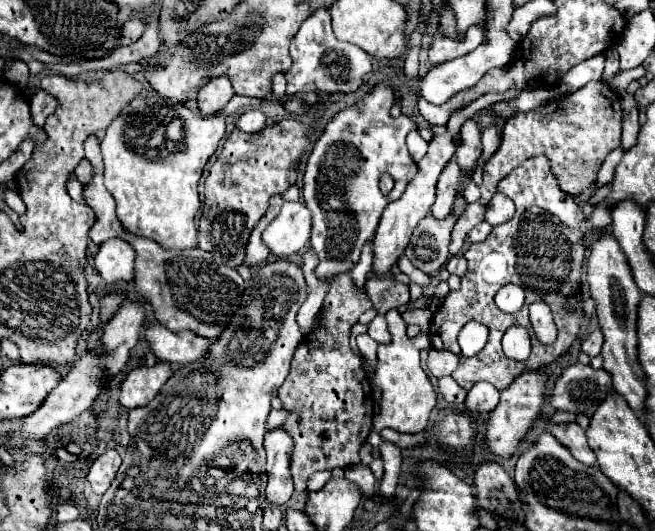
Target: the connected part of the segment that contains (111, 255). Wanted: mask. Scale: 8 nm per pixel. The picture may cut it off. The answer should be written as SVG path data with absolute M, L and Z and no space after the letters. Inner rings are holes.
M109 239L99 247L95 255L95 271L103 277L105 283L131 281L133 279L133 255L131 245L123 239Z

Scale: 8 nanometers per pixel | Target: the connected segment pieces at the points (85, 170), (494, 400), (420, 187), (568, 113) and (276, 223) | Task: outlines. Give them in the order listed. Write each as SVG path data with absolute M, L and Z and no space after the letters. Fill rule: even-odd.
M83 159L83 161L75 167L75 179L85 185L85 183L89 183L89 179L91 179L91 171L93 171L91 163L89 163L87 159Z
M477 381L467 397L465 397L465 407L471 413L491 413L499 403L499 389L495 389L487 381Z
M515 88L504 93L487 93L451 114L447 123L447 133L433 137L433 141L429 143L429 151L427 151L427 155L417 163L417 173L415 173L415 177L411 179L411 183L407 183L405 193L403 193L397 201L391 201L391 203L387 205L387 209L383 211L383 217L381 217L381 221L379 221L379 227L377 227L377 233L375 233L375 239L373 239L373 253L375 253L373 271L375 271L375 273L389 273L391 265L395 265L395 263L397 263L397 257L405 251L405 247L407 247L407 243L409 243L409 237L411 237L411 231L417 227L419 219L423 219L425 215L431 213L431 207L433 207L433 201L435 201L435 185L437 185L437 179L439 179L441 171L445 169L445 165L449 163L449 159L455 155L455 149L457 149L455 135L459 133L461 125L467 119L474 117L479 111L490 108L494 103L511 101L519 95L520 91Z
M589 81L579 91L555 99L551 103L545 103L537 109L531 109L527 113L519 113L511 117L505 125L505 139L501 135L501 145L491 155L489 163L483 167L483 185L481 185L481 199L469 205L459 217L459 221L453 227L451 235L451 255L459 253L467 233L479 223L485 221L485 207L491 201L491 197L497 193L497 183L507 177L515 167L519 167L521 161L545 155L551 163L551 173L557 179L561 191L569 197L581 195L591 183L597 179L597 171L603 165L605 157L619 147L621 141L621 113L620 97L613 94L613 89L605 81Z
M285 201L277 217L263 233L263 241L277 257L289 257L297 253L311 235L311 213L305 203Z

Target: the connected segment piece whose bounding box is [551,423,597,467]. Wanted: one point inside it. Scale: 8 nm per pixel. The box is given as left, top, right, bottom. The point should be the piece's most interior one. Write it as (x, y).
(571, 435)

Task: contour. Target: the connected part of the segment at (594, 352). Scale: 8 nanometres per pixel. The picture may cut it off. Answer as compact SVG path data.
M595 329L583 341L583 353L587 353L589 357L597 357L601 353L601 345L603 345L603 333L601 333L601 329Z

